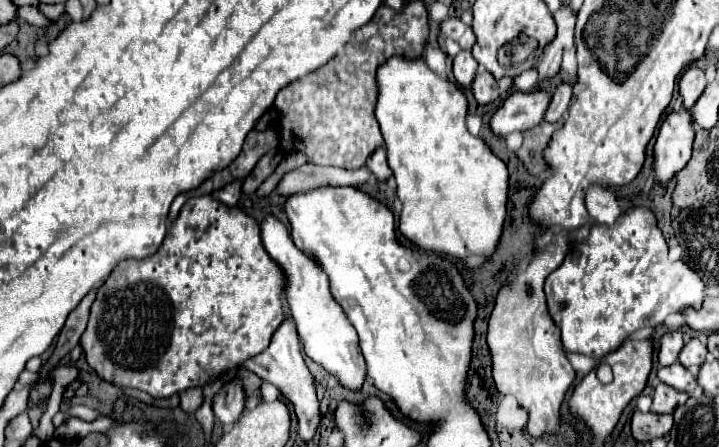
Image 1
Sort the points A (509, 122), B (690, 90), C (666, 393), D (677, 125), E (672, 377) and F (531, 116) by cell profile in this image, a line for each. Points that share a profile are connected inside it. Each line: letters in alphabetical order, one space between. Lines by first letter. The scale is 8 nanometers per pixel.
A F
B
C
D
E

